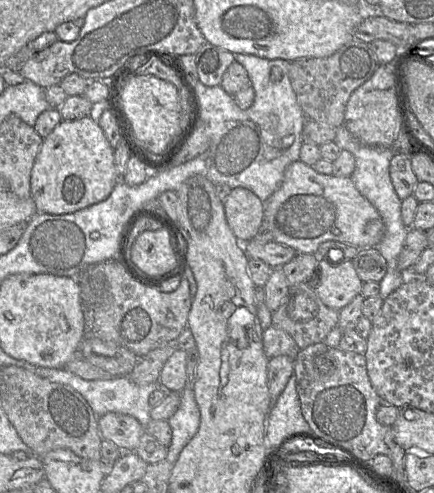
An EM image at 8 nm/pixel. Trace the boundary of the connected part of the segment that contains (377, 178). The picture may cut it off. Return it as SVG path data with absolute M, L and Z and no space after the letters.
M344 125L336 128L334 142L341 150L347 150L355 158L355 170L350 176L357 190L377 209L385 225L385 233L374 248L376 248L387 262L387 272L379 282L379 296L384 300L404 282L405 276L398 269L398 257L403 248L409 228L404 225L401 216L402 200L394 190L390 177L390 161L393 153L390 147L368 146L355 139Z

